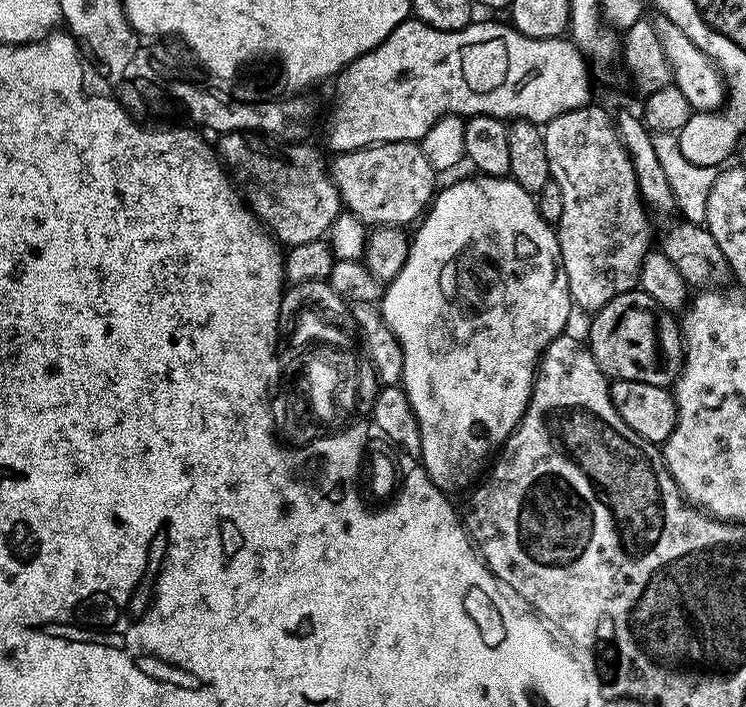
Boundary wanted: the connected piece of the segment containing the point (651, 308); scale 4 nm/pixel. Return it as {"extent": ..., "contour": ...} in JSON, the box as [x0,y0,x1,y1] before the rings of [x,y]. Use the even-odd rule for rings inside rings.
{"extent":[586,290,686,388],"contour":[[[633,290],[618,294],[593,315],[596,317],[592,320],[586,344],[594,362],[609,381],[633,380],[659,388],[668,388],[673,383],[686,352],[677,321],[660,316],[659,310],[653,296]]]}

